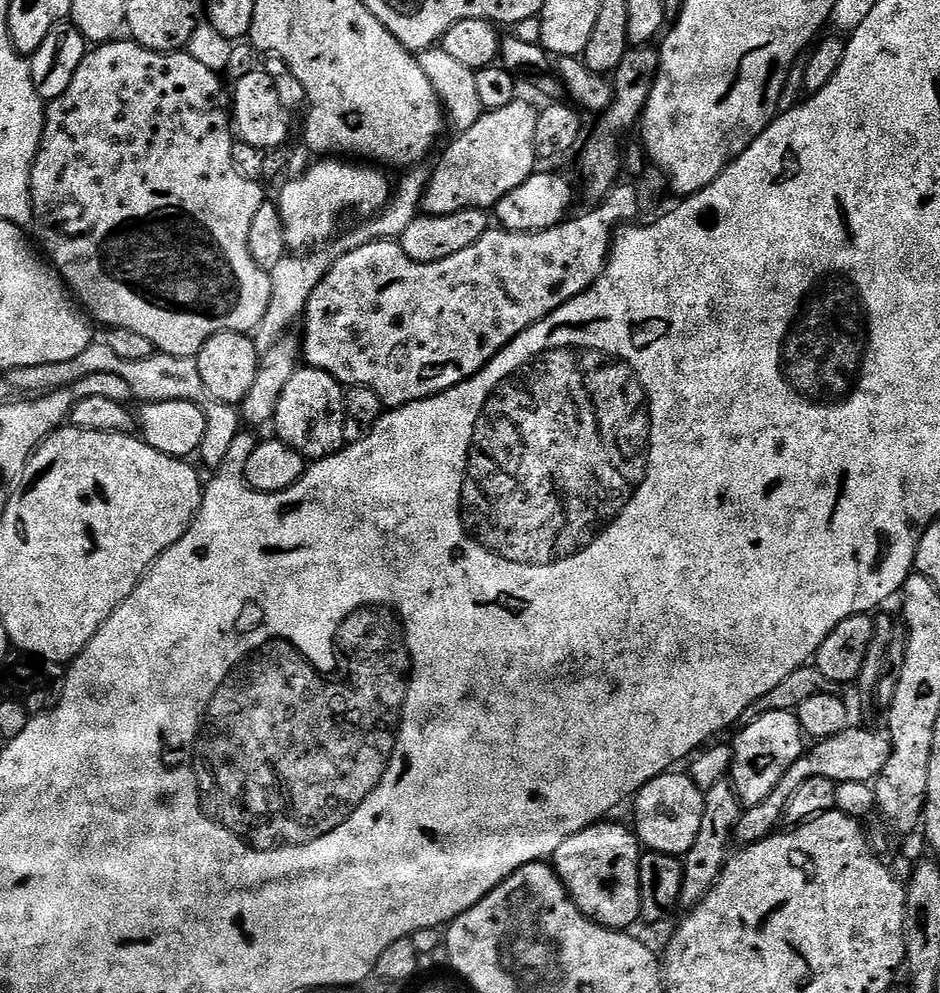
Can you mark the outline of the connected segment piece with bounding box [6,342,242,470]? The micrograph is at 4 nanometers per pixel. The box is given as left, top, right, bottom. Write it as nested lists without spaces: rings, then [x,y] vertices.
[[[93,342],[91,345],[89,345],[88,348],[82,350],[82,352],[78,354],[77,357],[74,357],[66,361],[60,361],[57,364],[42,364],[42,365],[26,366],[25,368],[11,368],[6,372],[6,379],[8,383],[12,385],[13,389],[20,390],[20,388],[22,388],[24,391],[26,391],[23,393],[47,394],[49,392],[55,392],[57,388],[65,388],[67,386],[71,386],[74,381],[89,376],[90,374],[96,374],[98,372],[109,372],[110,374],[118,374],[118,378],[122,378],[122,382],[126,382],[126,386],[128,387],[129,393],[131,393],[133,397],[137,396],[137,398],[140,400],[157,400],[157,402],[163,402],[166,400],[192,400],[195,404],[199,404],[201,410],[203,410],[204,412],[204,418],[206,420],[204,441],[202,443],[202,453],[204,452],[204,460],[206,463],[209,464],[209,469],[215,470],[218,467],[219,463],[222,462],[222,458],[226,456],[226,452],[229,450],[233,438],[241,429],[242,426],[241,413],[237,411],[237,409],[233,407],[233,405],[224,404],[220,400],[213,400],[212,397],[208,395],[206,386],[204,385],[204,383],[202,382],[202,378],[198,374],[198,366],[196,365],[195,359],[186,356],[165,356],[163,354],[153,354],[151,356],[147,356],[146,358],[138,358],[137,360],[127,360],[126,358],[118,358],[118,354],[114,354],[114,350],[110,350],[110,346],[106,346],[103,342]]]

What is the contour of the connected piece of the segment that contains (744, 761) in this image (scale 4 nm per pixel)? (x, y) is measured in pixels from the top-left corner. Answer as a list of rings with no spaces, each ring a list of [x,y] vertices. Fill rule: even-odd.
[[[795,711],[791,712],[761,712],[759,714],[753,715],[753,720],[741,730],[736,736],[736,741],[731,741],[730,747],[732,749],[732,765],[730,769],[730,783],[732,789],[736,792],[736,798],[740,801],[741,805],[751,806],[757,804],[758,802],[765,800],[765,798],[772,792],[774,786],[778,784],[780,779],[784,777],[786,770],[798,759],[798,757],[803,756],[806,751],[806,737],[804,731],[800,728],[800,723],[796,717]]]

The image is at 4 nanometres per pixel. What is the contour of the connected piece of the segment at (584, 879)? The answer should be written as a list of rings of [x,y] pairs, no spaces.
[[[608,823],[592,824],[578,834],[566,837],[550,860],[570,899],[585,916],[603,928],[628,930],[632,923],[640,920],[637,866],[642,845],[631,827]]]

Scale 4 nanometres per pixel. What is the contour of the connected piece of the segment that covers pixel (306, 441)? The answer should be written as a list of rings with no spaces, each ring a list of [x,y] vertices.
[[[297,367],[276,403],[275,435],[309,461],[330,456],[344,440],[344,393],[340,381],[317,368]]]

